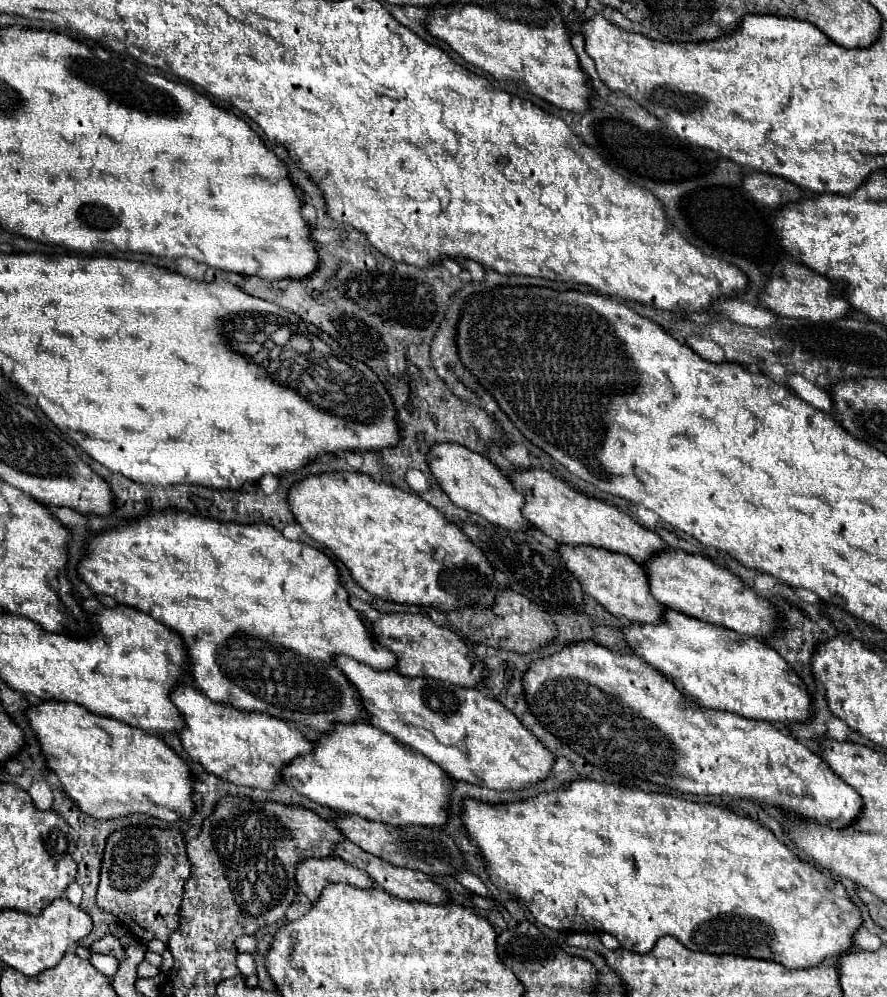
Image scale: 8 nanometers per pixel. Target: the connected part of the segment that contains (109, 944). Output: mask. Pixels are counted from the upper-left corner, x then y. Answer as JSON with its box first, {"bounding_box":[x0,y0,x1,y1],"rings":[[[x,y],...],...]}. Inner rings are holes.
{"bounding_box":[90,934,124,960],"rings":[[[106,934],[106,936],[102,936],[100,940],[96,940],[92,946],[90,946],[90,950],[92,952],[98,952],[98,954],[112,954],[116,960],[124,960],[124,948],[122,948],[122,944],[118,942],[118,938],[116,936],[112,936],[112,934]]]}

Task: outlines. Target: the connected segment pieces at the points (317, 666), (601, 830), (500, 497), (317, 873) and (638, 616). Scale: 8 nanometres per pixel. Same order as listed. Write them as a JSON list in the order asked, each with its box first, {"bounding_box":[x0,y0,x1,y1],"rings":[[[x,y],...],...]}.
[{"bounding_box":[78,510,398,732],"rings":[[[164,510],[164,512],[158,512],[158,516],[140,518],[132,524],[120,526],[116,530],[104,530],[102,534],[98,534],[98,538],[92,538],[90,556],[80,562],[78,574],[96,594],[112,596],[114,600],[118,600],[130,608],[142,610],[142,612],[154,616],[158,622],[178,630],[178,634],[184,638],[186,650],[190,654],[192,680],[198,686],[198,690],[202,690],[210,700],[230,704],[238,710],[266,712],[266,714],[278,716],[280,720],[286,720],[286,722],[310,726],[316,732],[330,732],[336,724],[356,724],[358,720],[368,720],[368,712],[362,706],[362,698],[360,698],[358,690],[334,666],[336,656],[346,654],[346,656],[362,660],[364,664],[370,664],[372,668],[378,668],[378,670],[396,670],[398,668],[398,658],[394,656],[392,650],[388,650],[386,646],[382,646],[376,640],[370,620],[364,618],[358,610],[354,610],[348,604],[348,592],[340,584],[340,574],[338,574],[338,568],[332,562],[332,558],[328,558],[324,552],[320,552],[314,546],[284,538],[282,532],[278,532],[276,528],[266,526],[266,524],[242,526],[242,524],[228,524],[228,522],[216,522],[210,518],[200,518],[200,516],[182,512],[182,510]]]},{"bounding_box":[464,780,862,968],"rings":[[[574,780],[564,790],[552,792],[552,794],[540,794],[536,798],[528,798],[526,802],[510,802],[510,804],[484,804],[476,800],[464,802],[464,826],[468,836],[480,846],[482,856],[488,864],[490,880],[512,894],[516,894],[524,906],[534,914],[538,922],[544,926],[558,930],[558,932],[610,932],[614,934],[622,948],[628,948],[632,952],[650,952],[658,938],[670,934],[678,938],[686,948],[696,952],[712,952],[712,954],[738,954],[738,956],[750,956],[760,960],[772,960],[782,964],[784,968],[814,968],[826,958],[834,958],[842,952],[852,950],[852,938],[856,930],[862,926],[862,912],[848,896],[846,888],[834,880],[828,874],[822,874],[818,868],[814,868],[808,862],[802,862],[792,850],[788,850],[772,830],[762,826],[756,820],[750,820],[746,816],[740,816],[728,808],[716,806],[716,804],[700,804],[690,802],[684,798],[668,796],[668,794],[648,794],[642,790],[630,790],[630,788],[618,788],[614,784],[596,782],[596,780]]]},{"bounding_box":[430,444,534,532],"rings":[[[436,444],[430,450],[430,470],[438,478],[442,490],[448,492],[450,500],[458,504],[460,508],[466,508],[468,512],[474,512],[492,524],[498,524],[502,528],[514,530],[514,532],[526,532],[534,528],[524,516],[524,496],[514,488],[510,478],[488,458],[480,456],[478,452],[472,452],[470,448],[462,444]]]},{"bounding_box":[298,856,374,902],"rings":[[[328,856],[328,858],[314,858],[298,864],[298,890],[308,896],[310,902],[316,902],[318,896],[322,894],[326,884],[332,882],[342,882],[342,884],[352,884],[356,888],[374,888],[374,880],[358,870],[356,866],[342,862],[338,856]]]},{"bounding_box":[560,546,664,624],"rings":[[[560,546],[560,558],[582,580],[582,588],[586,594],[594,596],[610,614],[618,618],[626,618],[628,622],[638,624],[658,624],[664,618],[664,604],[658,602],[650,594],[650,584],[644,568],[630,560],[630,556],[622,552],[610,552],[604,548],[590,548],[590,546]]]}]

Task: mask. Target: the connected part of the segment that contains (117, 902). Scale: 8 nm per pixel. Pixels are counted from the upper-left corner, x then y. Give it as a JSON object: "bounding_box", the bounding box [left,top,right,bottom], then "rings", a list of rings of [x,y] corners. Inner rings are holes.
{"bounding_box":[98,826,190,942],"rings":[[[130,826],[114,832],[106,844],[98,886],[98,906],[124,922],[136,940],[148,942],[160,938],[166,942],[170,932],[178,928],[178,908],[188,878],[190,862],[180,830]]]}

